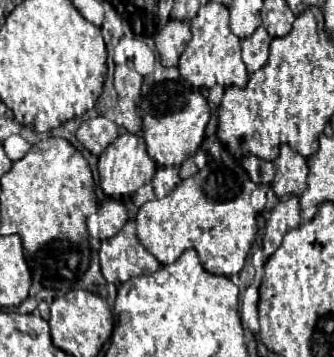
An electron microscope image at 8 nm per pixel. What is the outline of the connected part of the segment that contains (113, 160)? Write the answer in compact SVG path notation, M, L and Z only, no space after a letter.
M121 134L103 150L101 190L111 196L135 194L153 178L155 162L149 158L145 140L137 134Z

